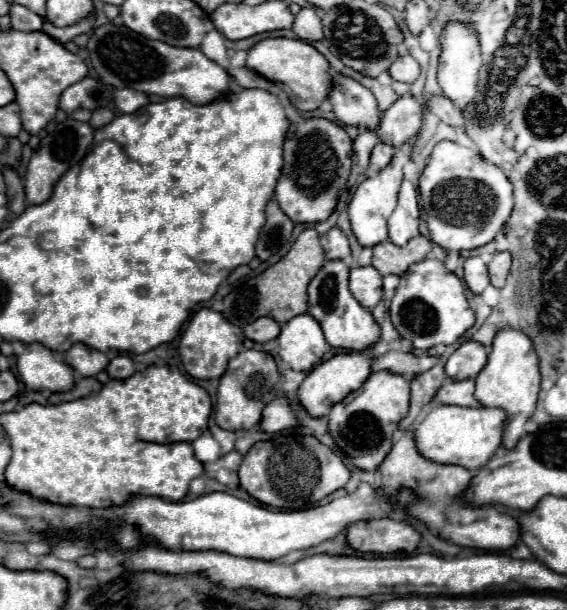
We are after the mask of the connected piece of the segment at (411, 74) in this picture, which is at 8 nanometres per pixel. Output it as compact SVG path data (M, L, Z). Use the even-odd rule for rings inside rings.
M404 53L400 55L392 65L390 65L390 75L394 81L404 81L404 83L414 83L418 79L418 73L420 73L420 67L418 63L414 61L412 55Z

